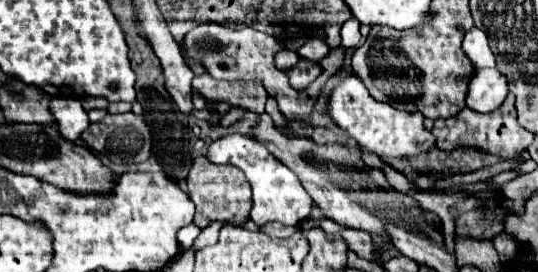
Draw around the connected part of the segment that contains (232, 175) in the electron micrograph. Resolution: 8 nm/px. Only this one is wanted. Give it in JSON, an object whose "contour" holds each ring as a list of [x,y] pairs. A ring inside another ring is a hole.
{"contour":[[[205,156],[195,158],[193,168],[187,178],[187,194],[195,204],[195,218],[193,224],[199,228],[209,226],[211,222],[219,220],[223,224],[245,224],[249,220],[249,210],[253,206],[251,200],[251,186],[245,174],[235,166],[217,166],[211,164]]]}

